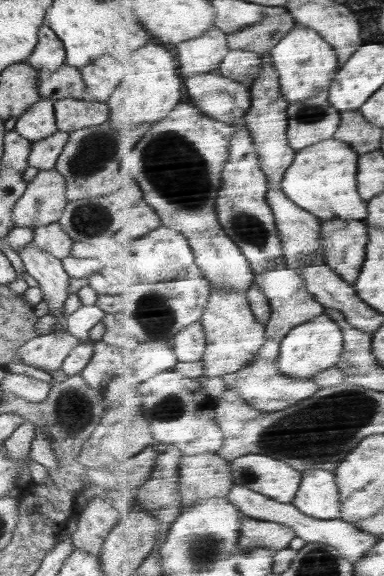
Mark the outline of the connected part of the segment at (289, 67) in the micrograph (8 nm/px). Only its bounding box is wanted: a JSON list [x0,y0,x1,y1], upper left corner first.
[272,25,342,103]

